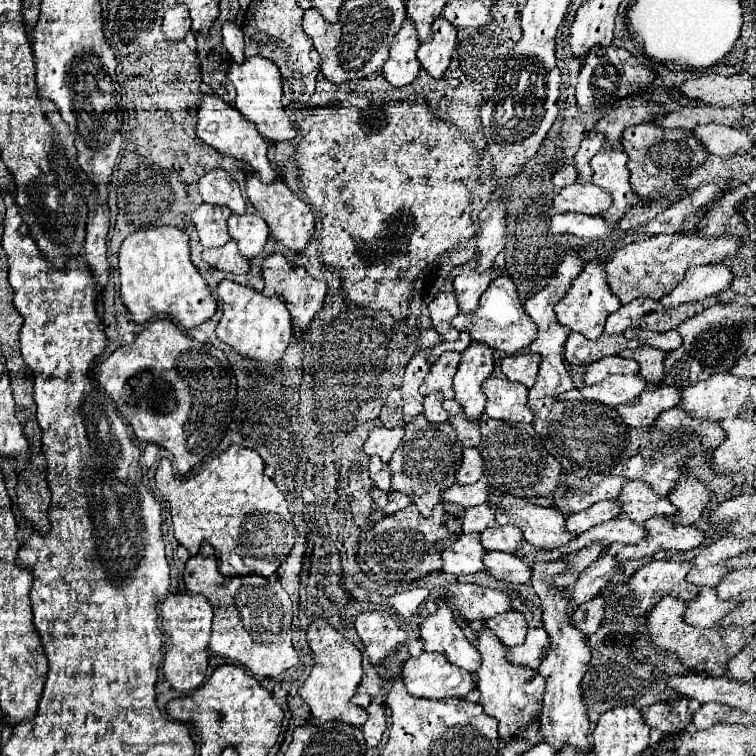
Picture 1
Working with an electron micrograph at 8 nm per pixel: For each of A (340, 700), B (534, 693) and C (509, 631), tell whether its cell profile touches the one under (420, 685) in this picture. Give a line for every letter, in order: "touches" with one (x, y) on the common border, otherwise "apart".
A: apart
B: touches (476, 681)
C: apart

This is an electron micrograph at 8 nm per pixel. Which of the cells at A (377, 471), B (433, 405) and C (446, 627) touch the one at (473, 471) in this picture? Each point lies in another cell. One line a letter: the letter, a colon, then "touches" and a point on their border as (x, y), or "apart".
A: apart
B: apart
C: apart

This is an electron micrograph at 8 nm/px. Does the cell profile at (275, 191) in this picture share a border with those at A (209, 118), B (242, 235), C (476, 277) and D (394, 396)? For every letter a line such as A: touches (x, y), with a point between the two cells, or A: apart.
A: touches (260, 178)
B: touches (265, 222)
C: apart
D: apart

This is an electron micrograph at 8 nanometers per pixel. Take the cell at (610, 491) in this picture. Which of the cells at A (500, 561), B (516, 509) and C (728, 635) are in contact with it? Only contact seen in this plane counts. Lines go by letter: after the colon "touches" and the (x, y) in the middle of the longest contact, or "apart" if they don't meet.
A: apart
B: touches (559, 510)
C: apart

